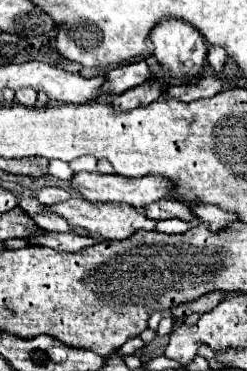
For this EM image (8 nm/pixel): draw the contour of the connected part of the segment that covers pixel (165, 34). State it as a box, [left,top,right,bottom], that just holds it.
[151,18,207,80]

